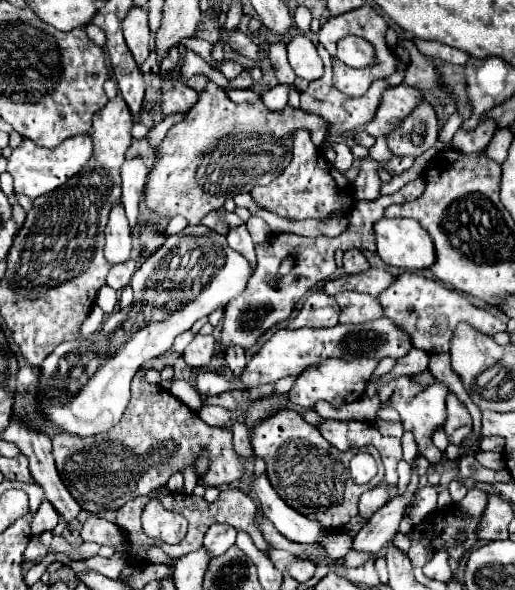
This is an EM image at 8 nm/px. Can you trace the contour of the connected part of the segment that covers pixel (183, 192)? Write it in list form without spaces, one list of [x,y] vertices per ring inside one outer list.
[[[209,83],[209,87],[201,93],[197,105],[179,125],[169,129],[167,137],[157,147],[157,167],[149,175],[145,193],[147,207],[159,217],[183,215],[191,225],[199,225],[203,215],[217,207],[223,207],[223,203],[235,193],[249,193],[255,185],[267,185],[277,179],[291,163],[291,133],[299,129],[307,129],[311,141],[317,147],[321,147],[325,137],[329,135],[327,121],[319,115],[307,113],[303,109],[293,109],[291,105],[287,105],[283,113],[275,113],[271,109],[265,109],[261,99],[253,103],[233,103],[223,89],[219,89],[215,83]]]

